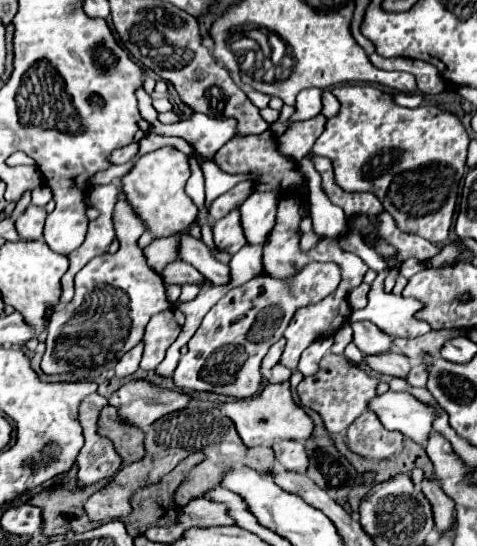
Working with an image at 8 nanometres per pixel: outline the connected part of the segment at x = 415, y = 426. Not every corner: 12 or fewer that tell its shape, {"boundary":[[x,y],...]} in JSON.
{"boundary":[[407,392],[375,396],[387,430],[417,444],[433,432],[435,408]]}

